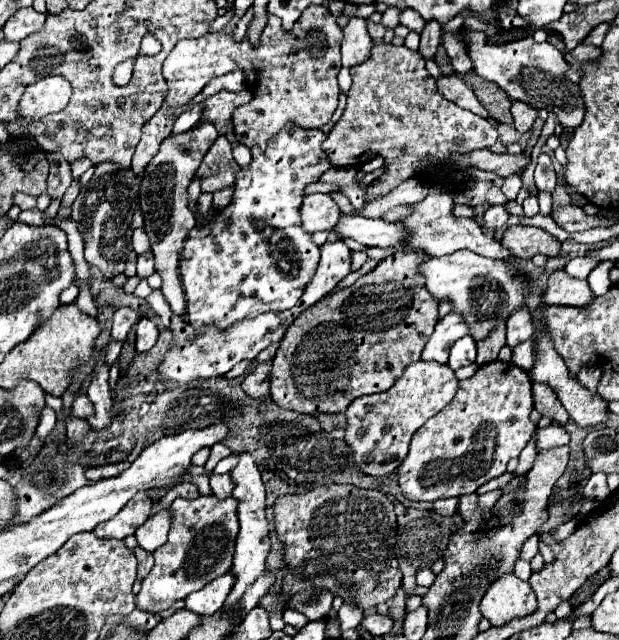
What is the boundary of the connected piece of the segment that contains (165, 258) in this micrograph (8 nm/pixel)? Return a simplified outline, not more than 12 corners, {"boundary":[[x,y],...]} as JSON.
{"boundary":[[219,132],[171,134],[147,164],[139,206],[161,292],[185,314],[179,254],[195,228],[191,184]]}

